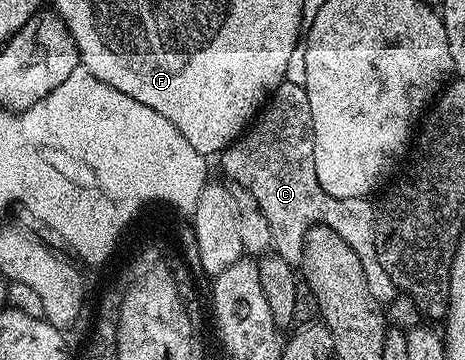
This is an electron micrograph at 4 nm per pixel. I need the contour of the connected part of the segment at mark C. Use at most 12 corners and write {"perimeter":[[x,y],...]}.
{"perimeter":[[282,82],[217,162],[261,205],[274,254],[295,265],[320,225],[397,292],[377,261],[370,198],[317,181],[313,117]]}

